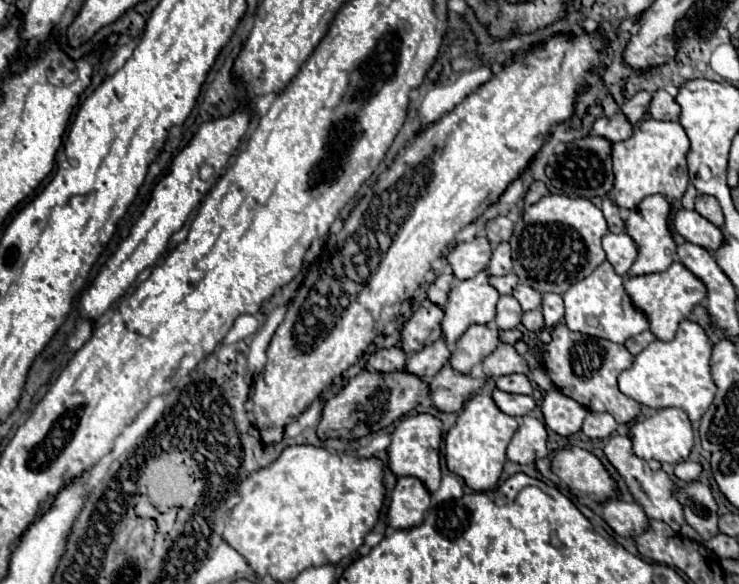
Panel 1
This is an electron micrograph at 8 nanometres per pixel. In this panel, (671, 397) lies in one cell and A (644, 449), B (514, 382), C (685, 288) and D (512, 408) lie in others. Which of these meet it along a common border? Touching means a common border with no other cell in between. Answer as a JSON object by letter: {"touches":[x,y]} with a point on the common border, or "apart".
{"A":{"touches":[679,408]},"B":"apart","C":{"touches":[675,333]},"D":"apart"}

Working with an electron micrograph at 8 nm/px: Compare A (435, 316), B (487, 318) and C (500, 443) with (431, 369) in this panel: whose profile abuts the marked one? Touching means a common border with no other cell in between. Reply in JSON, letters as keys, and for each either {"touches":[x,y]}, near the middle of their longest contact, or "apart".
{"A":{"touches":[425,346]},"B":{"touches":[447,344]},"C":"apart"}

